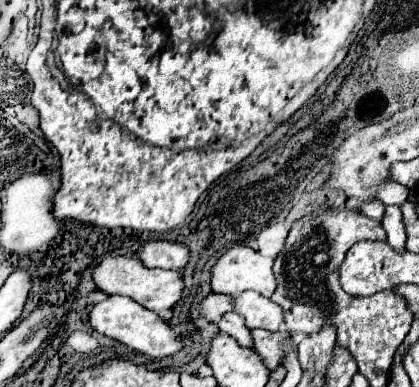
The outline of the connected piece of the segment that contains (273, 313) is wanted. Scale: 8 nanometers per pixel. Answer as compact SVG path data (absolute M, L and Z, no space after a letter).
M243 291L241 295L227 297L231 299L235 313L245 319L247 327L279 331L279 325L283 323L283 311L271 299L259 295L257 291Z

